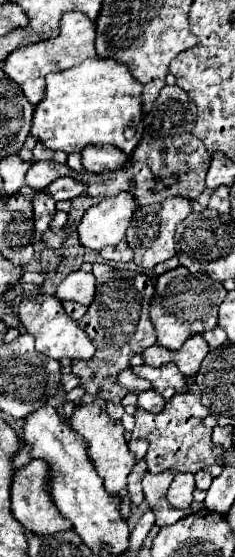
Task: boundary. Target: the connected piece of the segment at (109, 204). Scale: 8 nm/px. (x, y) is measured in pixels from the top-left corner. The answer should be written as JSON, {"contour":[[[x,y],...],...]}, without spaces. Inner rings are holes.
{"contour":[[[124,193],[102,199],[98,205],[90,207],[78,225],[80,245],[92,251],[100,251],[106,245],[118,245],[124,239],[136,207],[132,195]]]}

